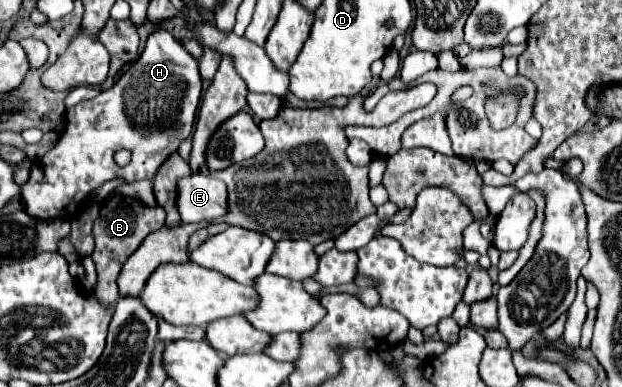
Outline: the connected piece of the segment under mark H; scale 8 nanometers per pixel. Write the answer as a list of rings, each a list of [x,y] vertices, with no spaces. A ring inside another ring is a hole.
[[[162,27],[154,29],[146,39],[144,51],[138,55],[138,61],[134,61],[134,65],[130,65],[108,91],[66,111],[64,129],[58,141],[32,163],[30,179],[22,185],[24,211],[42,221],[76,217],[84,209],[82,205],[92,191],[106,181],[124,179],[126,183],[134,183],[152,179],[162,167],[162,161],[166,161],[170,153],[176,153],[180,143],[192,133],[200,93],[202,79],[198,61],[172,37],[170,31]],[[158,119],[168,121],[176,131],[158,133]],[[120,149],[130,151],[130,163],[124,167],[114,161],[114,155]]]

